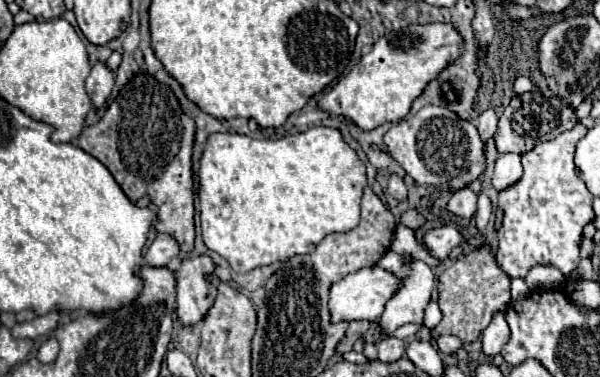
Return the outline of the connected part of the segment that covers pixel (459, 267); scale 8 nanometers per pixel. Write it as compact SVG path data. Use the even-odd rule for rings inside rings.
M480 247L472 253L456 259L442 275L438 283L438 303L442 309L442 321L430 331L432 337L456 335L464 343L472 343L488 327L494 311L504 311L510 305L510 277L498 267L492 251Z

